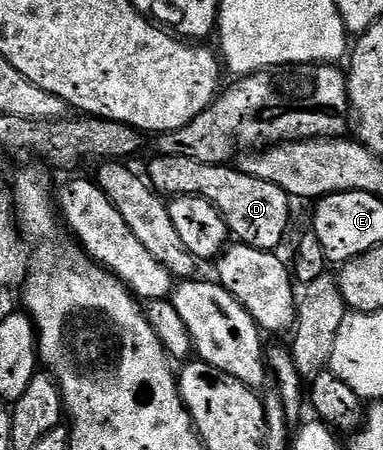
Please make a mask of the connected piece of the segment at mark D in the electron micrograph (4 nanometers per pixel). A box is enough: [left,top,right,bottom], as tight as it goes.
[147,155,291,252]

